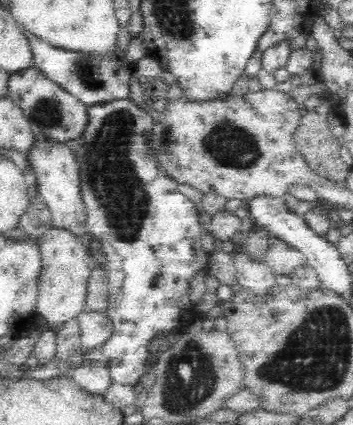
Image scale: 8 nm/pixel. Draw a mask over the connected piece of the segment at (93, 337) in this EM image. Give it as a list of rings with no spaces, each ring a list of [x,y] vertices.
[[[106,311],[83,312],[77,318],[80,330],[80,349],[83,353],[100,349],[114,334],[111,317]]]

